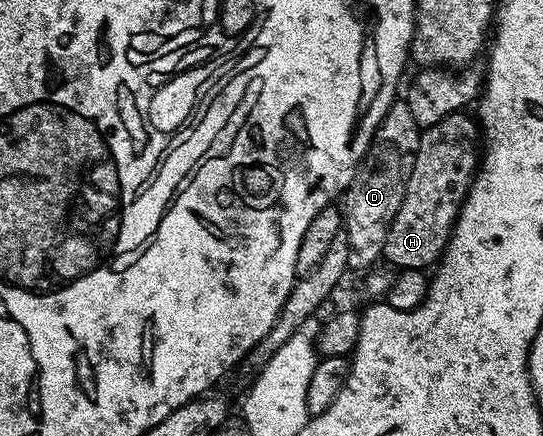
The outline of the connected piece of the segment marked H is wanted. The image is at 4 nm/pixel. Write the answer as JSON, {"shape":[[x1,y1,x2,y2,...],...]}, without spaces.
{"shape":[[457,112,438,120,438,124,423,127,418,144,418,152,414,156,414,168,410,172,410,180,406,184,406,196,402,196,402,204,388,225,383,261,397,271,423,270,435,267,444,253,448,237,452,234,452,225,460,211,460,205,472,187,472,180,478,169,478,122,468,112]]}

